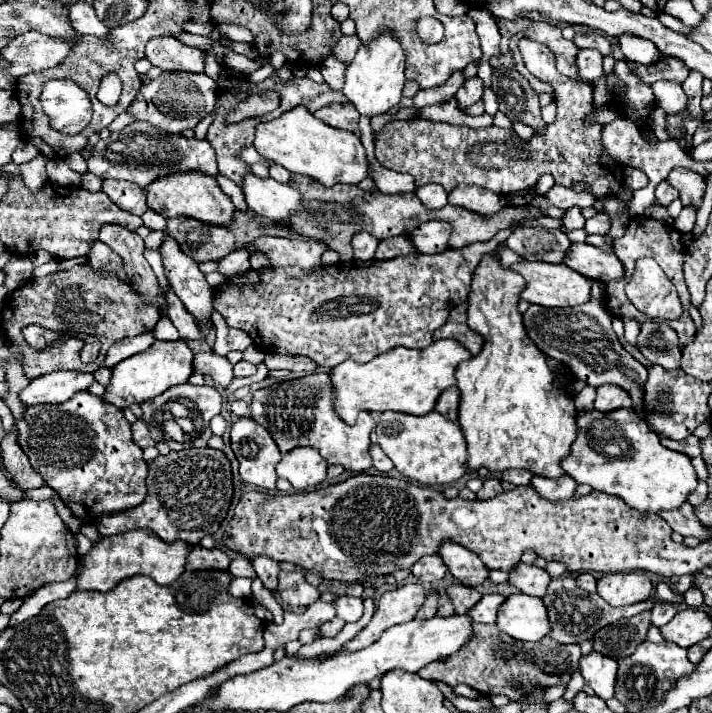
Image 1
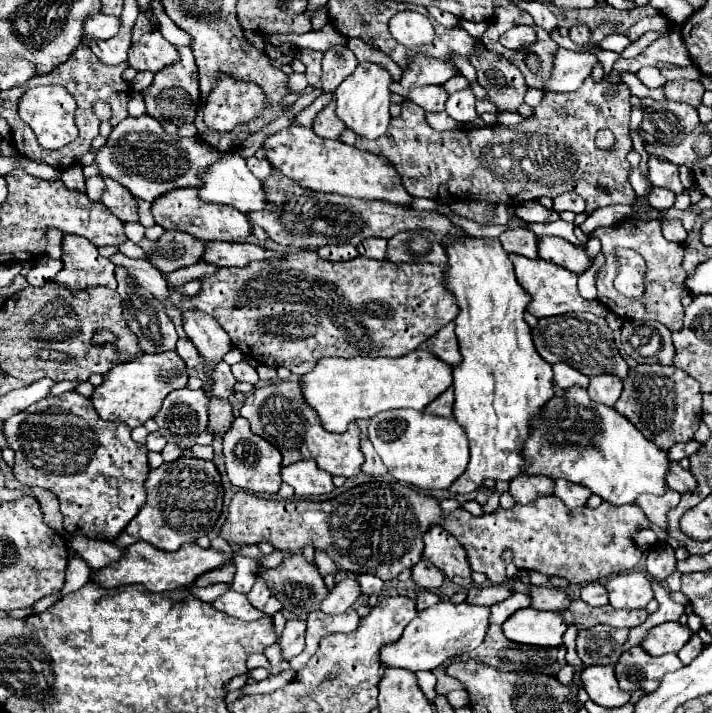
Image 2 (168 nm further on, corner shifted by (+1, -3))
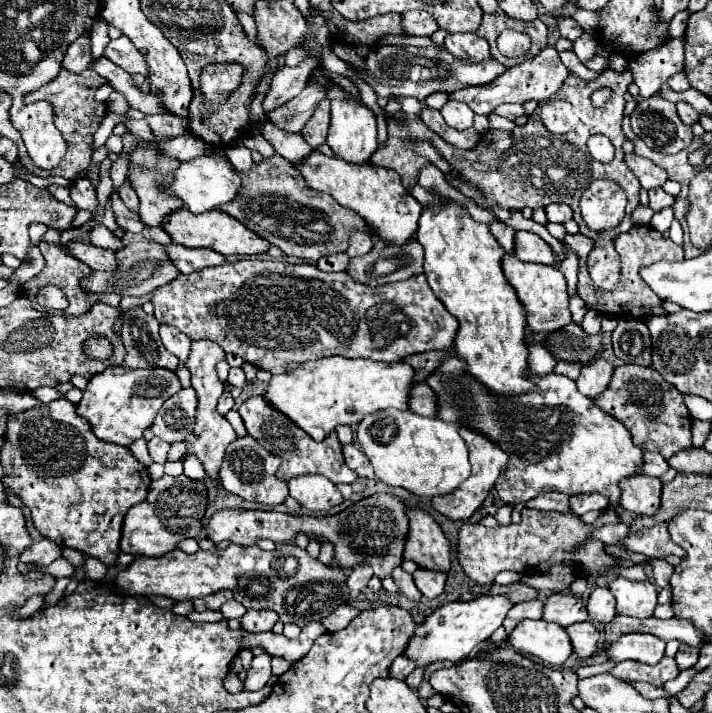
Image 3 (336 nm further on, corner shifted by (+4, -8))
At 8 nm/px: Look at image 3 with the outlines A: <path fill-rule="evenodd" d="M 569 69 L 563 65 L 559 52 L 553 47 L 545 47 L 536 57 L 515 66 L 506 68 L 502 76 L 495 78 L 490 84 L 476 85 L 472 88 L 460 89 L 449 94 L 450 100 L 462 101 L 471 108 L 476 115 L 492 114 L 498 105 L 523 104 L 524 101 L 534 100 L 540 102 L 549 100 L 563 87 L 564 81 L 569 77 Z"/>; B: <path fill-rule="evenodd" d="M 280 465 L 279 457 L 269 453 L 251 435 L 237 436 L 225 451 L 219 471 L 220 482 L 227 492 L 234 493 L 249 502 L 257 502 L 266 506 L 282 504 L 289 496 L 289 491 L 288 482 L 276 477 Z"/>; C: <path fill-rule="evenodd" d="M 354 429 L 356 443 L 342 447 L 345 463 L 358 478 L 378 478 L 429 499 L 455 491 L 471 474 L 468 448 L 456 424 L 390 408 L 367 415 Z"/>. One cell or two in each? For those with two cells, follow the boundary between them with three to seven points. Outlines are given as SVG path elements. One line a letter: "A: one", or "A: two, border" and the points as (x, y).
A: one
B: one
C: two, border (356, 442), (360, 450), (367, 457), (376, 477)

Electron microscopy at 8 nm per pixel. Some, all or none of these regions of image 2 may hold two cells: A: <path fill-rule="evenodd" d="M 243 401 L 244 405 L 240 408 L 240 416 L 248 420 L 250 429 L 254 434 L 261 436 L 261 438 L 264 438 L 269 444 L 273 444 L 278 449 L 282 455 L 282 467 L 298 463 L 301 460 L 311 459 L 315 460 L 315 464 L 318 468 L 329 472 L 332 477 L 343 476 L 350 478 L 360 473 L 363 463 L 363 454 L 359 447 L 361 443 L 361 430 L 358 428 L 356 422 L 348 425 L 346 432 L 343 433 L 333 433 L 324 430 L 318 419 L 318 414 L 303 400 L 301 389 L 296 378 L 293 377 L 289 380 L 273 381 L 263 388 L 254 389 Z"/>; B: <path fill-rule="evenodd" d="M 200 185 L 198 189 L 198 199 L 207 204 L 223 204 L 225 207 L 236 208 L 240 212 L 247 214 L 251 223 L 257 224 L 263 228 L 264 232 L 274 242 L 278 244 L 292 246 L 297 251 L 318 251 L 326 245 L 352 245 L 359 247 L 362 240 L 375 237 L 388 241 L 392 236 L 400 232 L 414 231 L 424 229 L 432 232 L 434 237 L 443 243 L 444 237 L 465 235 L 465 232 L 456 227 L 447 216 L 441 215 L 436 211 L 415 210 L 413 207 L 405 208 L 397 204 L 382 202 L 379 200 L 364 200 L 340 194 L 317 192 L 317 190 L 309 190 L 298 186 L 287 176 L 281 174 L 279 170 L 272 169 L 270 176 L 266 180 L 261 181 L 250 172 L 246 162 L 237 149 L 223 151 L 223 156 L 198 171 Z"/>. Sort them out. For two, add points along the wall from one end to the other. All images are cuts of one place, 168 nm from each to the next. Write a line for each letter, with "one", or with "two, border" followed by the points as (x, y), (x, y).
A: one
B: two, border (262, 181), (261, 184), (266, 194), (265, 204), (262, 208), (250, 211), (247, 214)

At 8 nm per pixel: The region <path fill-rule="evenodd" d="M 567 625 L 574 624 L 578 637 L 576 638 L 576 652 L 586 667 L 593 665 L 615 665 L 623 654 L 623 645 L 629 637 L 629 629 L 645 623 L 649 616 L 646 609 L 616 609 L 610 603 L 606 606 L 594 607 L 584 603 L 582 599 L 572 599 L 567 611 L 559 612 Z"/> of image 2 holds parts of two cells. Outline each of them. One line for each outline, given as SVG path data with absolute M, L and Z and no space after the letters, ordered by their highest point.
M572 599L567 611L559 612L567 625L585 629L596 624L606 624L613 628L628 628L640 626L649 616L646 609L616 609L610 603L606 606L594 607L584 603L582 599Z
M596 624L579 629L576 638L576 652L586 667L593 665L615 665L623 654L623 645L629 637L628 628L613 628Z

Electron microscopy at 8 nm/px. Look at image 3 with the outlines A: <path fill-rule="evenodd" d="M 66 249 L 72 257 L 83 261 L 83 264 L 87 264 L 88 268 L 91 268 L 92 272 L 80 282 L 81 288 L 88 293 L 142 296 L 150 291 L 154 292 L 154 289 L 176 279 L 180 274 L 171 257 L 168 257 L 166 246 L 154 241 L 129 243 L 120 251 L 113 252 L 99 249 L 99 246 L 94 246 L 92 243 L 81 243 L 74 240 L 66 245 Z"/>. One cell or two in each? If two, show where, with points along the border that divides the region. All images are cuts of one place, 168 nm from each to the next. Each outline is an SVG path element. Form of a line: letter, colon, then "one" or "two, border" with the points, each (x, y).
A: two, border (116, 252), (115, 270), (92, 270)

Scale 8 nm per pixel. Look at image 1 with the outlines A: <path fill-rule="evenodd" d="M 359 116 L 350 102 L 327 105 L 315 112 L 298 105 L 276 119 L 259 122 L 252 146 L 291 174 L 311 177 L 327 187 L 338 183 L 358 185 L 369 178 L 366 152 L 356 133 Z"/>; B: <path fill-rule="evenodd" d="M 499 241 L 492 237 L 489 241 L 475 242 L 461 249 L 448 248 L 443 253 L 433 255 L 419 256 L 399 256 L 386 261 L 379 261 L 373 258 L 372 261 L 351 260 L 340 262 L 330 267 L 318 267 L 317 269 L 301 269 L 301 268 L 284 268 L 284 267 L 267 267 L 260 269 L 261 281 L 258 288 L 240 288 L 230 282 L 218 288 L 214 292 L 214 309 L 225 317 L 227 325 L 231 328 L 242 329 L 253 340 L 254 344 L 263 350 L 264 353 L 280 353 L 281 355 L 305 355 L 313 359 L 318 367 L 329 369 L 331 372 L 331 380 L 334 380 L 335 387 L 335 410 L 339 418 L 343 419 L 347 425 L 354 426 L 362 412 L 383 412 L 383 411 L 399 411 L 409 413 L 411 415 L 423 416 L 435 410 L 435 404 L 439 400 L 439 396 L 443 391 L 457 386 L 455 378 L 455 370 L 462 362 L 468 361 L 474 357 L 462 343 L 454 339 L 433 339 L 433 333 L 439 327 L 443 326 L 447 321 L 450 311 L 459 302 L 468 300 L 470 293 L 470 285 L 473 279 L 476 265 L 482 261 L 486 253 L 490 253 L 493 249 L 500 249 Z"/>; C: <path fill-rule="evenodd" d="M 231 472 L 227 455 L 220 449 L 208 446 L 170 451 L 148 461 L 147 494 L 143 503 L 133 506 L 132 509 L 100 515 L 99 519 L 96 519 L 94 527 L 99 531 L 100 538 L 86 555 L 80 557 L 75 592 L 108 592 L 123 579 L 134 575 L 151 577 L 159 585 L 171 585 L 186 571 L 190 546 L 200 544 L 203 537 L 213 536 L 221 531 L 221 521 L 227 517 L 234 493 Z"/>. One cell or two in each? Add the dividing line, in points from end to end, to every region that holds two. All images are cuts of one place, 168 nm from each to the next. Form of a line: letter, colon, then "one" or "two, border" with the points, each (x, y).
A: two, border (313, 112), (314, 116), (331, 126), (355, 132)
B: two, border (434, 340), (422, 348), (393, 346), (366, 362), (343, 360), (330, 370)
C: two, border (100, 536), (124, 530), (150, 528), (167, 542), (183, 540), (190, 545)

